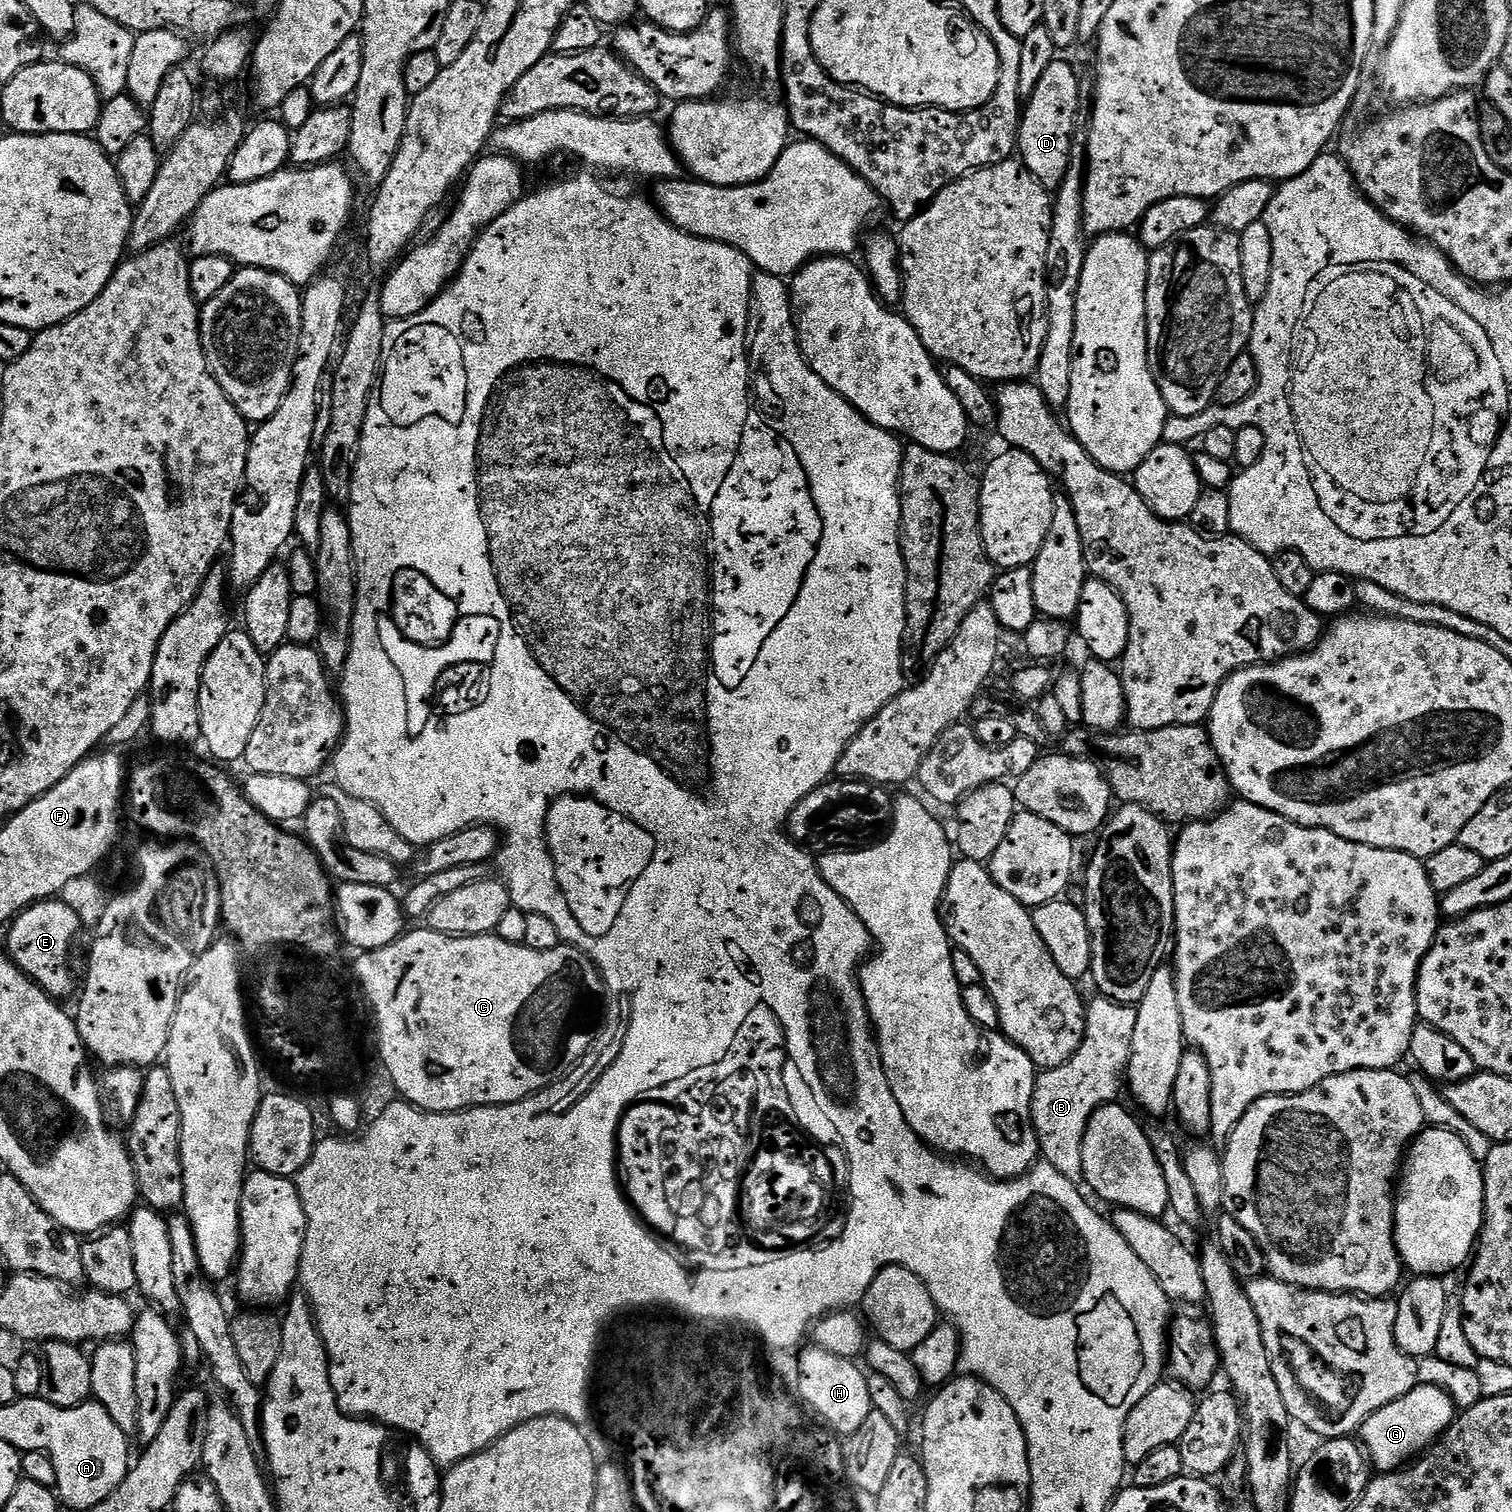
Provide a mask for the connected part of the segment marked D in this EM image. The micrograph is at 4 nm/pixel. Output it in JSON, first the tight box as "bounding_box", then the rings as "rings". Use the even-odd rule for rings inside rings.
{"bounding_box":[1018,58,1081,188],"rings":[[[1057,58],[1042,74],[1034,94],[1026,97],[1020,118],[1020,135],[1018,137],[1018,156],[1024,167],[1034,174],[1034,178],[1043,188],[1059,188],[1062,178],[1068,173],[1068,163],[1072,157],[1074,137],[1078,131],[1076,115],[1080,112],[1081,77],[1064,61]]]}

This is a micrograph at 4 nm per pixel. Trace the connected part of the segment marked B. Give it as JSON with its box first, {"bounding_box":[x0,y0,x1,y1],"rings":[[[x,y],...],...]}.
{"bounding_box":[1031,996,1137,1185],"rings":[[[1096,996],[1085,1009],[1084,1040],[1070,1060],[1060,1067],[1045,1069],[1036,1078],[1031,1098],[1032,1127],[1039,1139],[1043,1161],[1079,1185],[1084,1178],[1082,1148],[1089,1118],[1104,1104],[1119,1097],[1129,1058],[1132,1056],[1137,1012],[1133,1005]]]}

